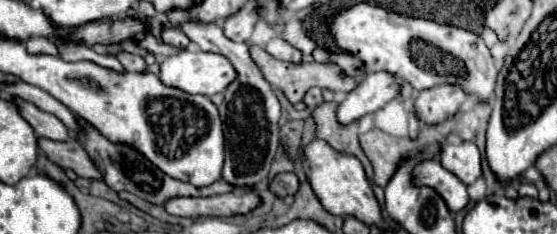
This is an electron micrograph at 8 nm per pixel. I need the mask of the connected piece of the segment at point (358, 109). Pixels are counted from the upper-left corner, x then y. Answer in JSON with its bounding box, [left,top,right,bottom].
[336,71,398,125]

